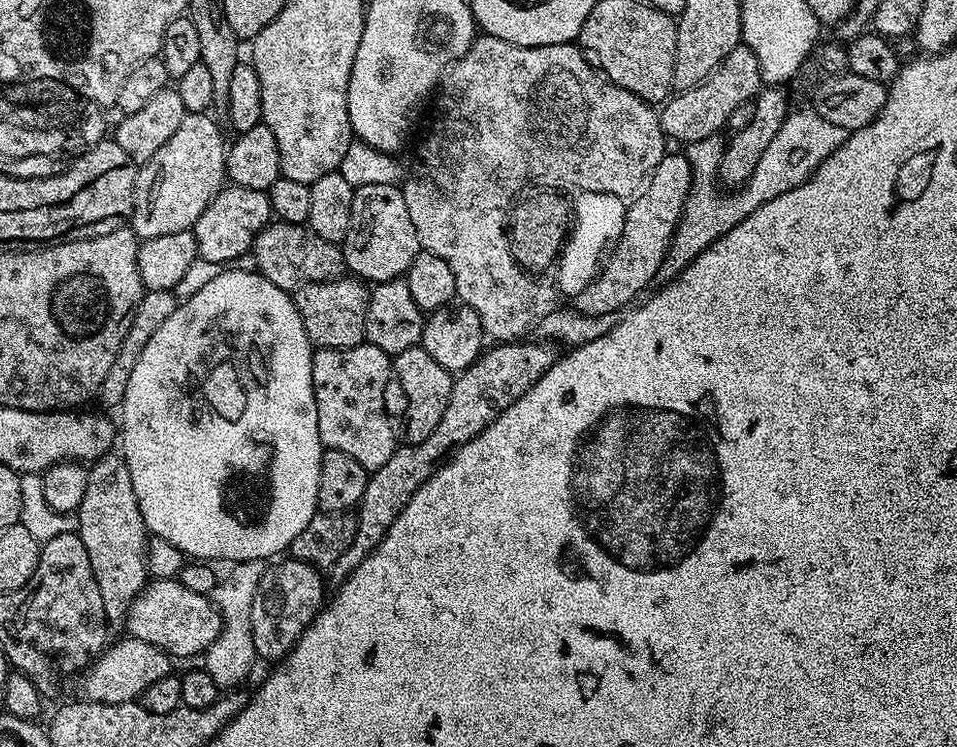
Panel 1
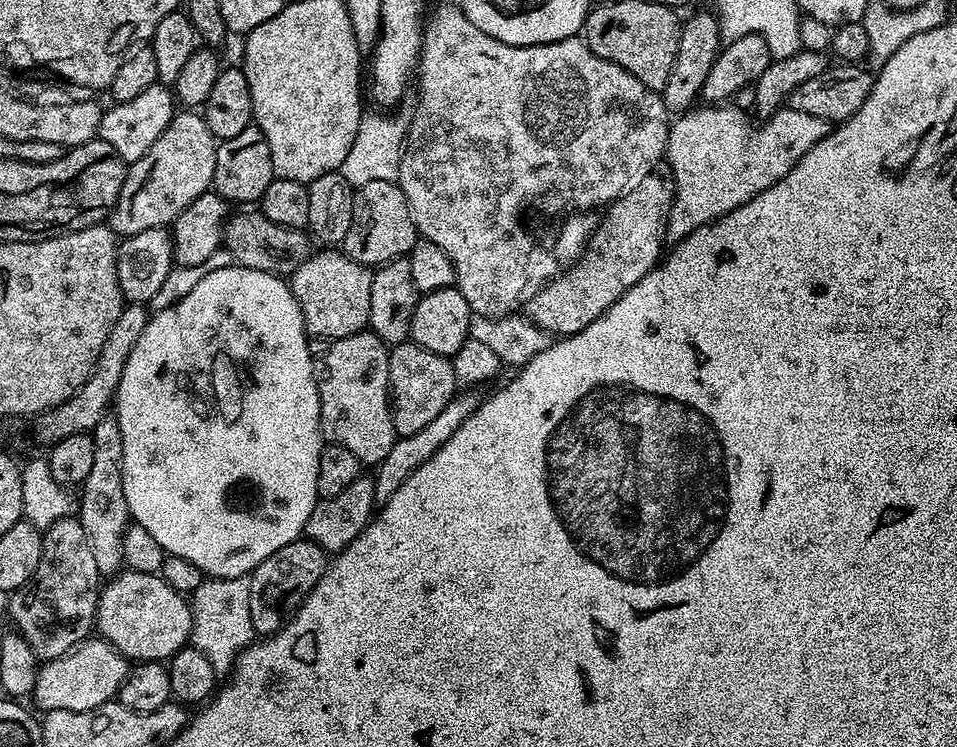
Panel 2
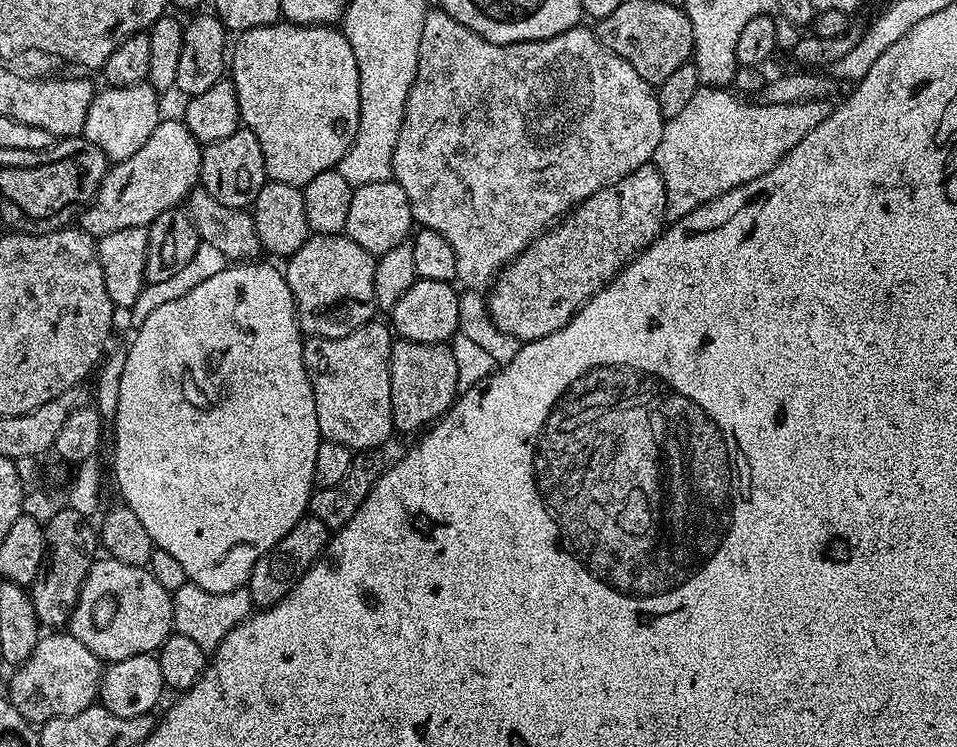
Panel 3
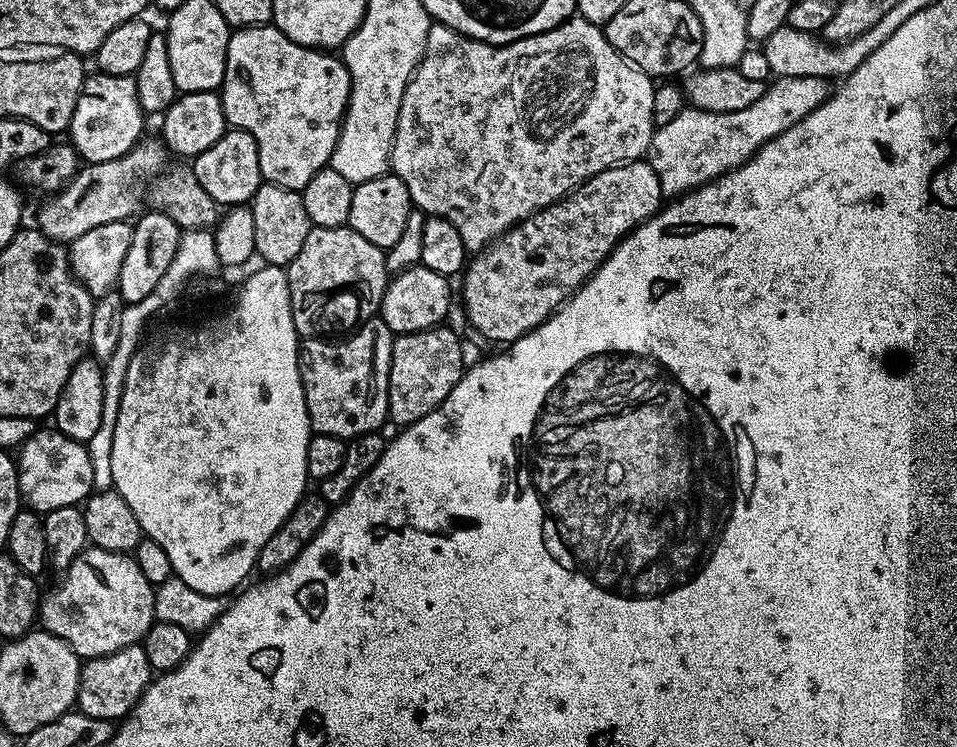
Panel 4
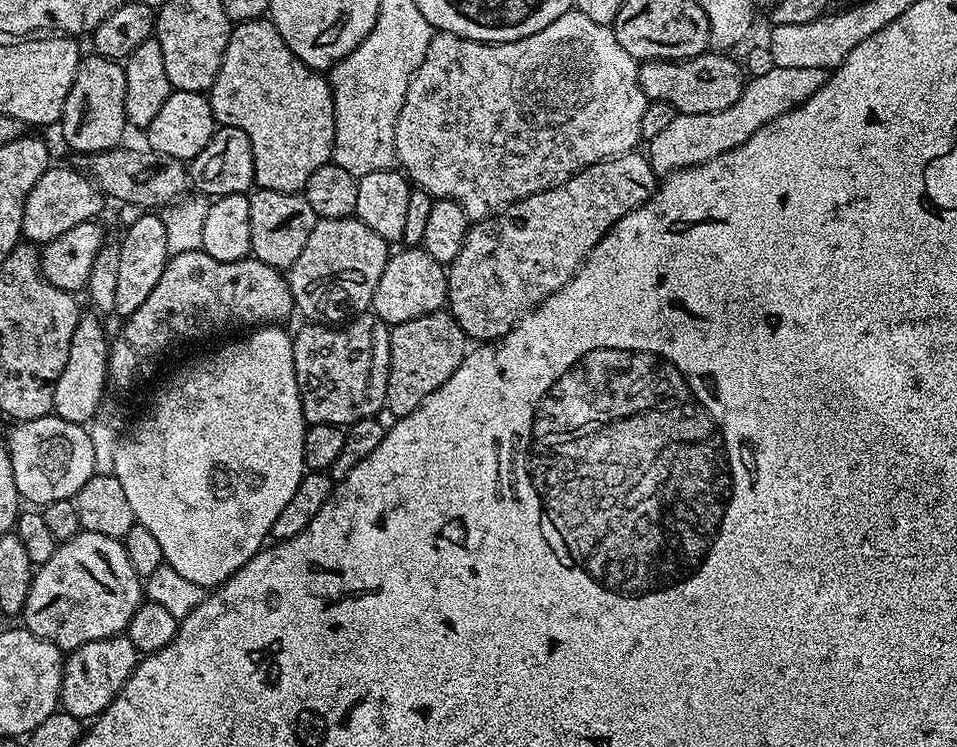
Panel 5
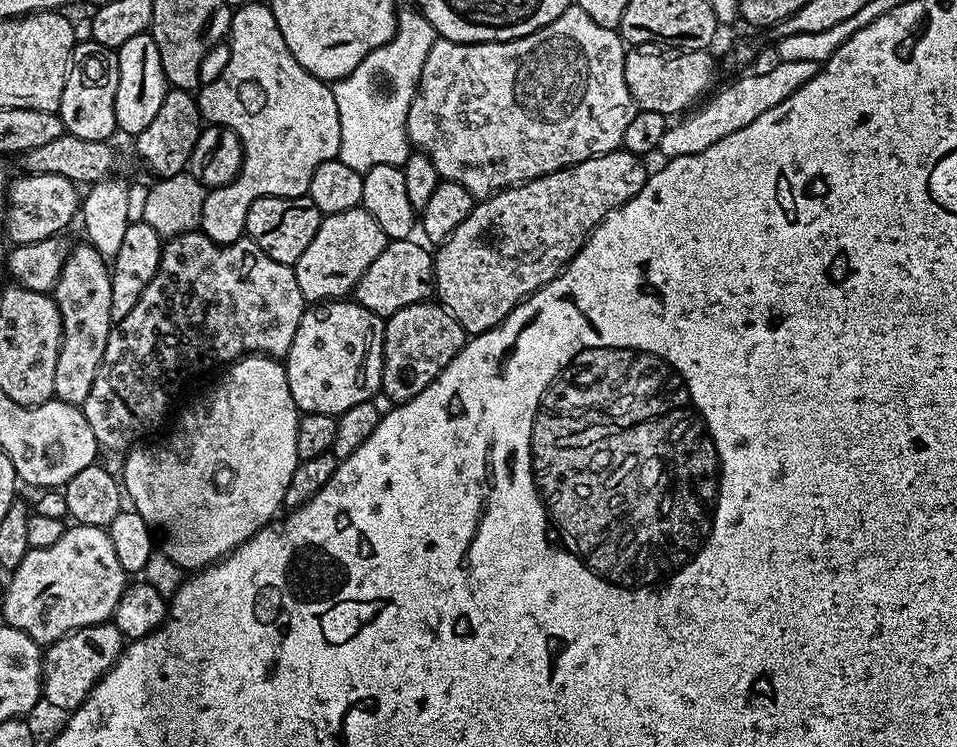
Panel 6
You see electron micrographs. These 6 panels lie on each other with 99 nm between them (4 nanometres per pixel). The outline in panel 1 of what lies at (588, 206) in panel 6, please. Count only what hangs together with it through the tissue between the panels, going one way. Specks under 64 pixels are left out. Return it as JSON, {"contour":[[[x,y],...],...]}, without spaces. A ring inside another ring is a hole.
{"contour":[[[669,151],[662,158],[662,162],[658,162],[643,191],[627,205],[621,236],[617,238],[599,272],[593,281],[574,297],[574,308],[579,315],[619,313],[620,308],[627,309],[633,303],[631,300],[639,292],[649,291],[648,283],[651,285],[655,281],[658,266],[662,266],[666,258],[672,235],[676,233],[691,189],[692,167],[687,155],[680,153],[679,156],[678,153]]]}

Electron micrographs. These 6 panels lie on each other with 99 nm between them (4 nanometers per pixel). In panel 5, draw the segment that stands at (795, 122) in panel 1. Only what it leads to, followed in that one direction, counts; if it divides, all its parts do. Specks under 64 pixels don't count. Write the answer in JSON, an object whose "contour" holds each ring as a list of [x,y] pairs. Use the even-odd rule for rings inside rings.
{"contour":[[[775,68],[765,76],[751,77],[744,85],[744,92],[726,110],[718,110],[710,114],[677,114],[674,122],[660,131],[653,140],[647,141],[646,155],[652,168],[658,174],[675,172],[678,168],[689,168],[695,164],[704,164],[710,158],[718,158],[718,154],[726,154],[734,150],[750,134],[754,134],[766,122],[794,110],[802,102],[806,102],[828,80],[827,68],[811,68],[807,70],[790,70]]]}

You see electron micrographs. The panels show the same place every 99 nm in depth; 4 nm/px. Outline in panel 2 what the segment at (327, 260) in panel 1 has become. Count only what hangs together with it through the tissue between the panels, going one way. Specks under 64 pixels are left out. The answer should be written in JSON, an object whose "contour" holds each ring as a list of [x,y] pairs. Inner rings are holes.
{"contour":[[[259,210],[237,212],[240,212],[237,216],[232,214],[227,217],[222,233],[222,244],[239,267],[262,270],[266,274],[288,278],[294,270],[298,270],[298,266],[302,266],[302,262],[308,260],[310,236],[307,231],[278,226],[278,222],[270,222],[270,218],[266,218]]]}

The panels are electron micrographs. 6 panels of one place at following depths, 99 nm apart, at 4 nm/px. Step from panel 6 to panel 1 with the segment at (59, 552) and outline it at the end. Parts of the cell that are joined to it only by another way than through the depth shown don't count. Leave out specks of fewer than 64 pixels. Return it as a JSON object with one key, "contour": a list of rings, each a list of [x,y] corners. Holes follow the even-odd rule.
{"contour":[[[153,579],[134,598],[128,611],[126,628],[131,635],[142,642],[150,642],[150,646],[161,648],[173,658],[199,657],[214,642],[214,638],[218,638],[220,614],[209,597],[186,590],[179,579]]]}

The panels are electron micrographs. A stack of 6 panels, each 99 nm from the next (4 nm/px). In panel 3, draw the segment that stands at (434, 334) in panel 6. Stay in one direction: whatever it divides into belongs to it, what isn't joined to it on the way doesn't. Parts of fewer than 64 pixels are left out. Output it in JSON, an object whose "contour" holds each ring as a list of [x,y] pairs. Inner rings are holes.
{"contour":[[[393,339],[390,350],[390,406],[392,426],[397,433],[419,433],[435,424],[452,407],[461,387],[460,364],[448,347],[447,343]]]}

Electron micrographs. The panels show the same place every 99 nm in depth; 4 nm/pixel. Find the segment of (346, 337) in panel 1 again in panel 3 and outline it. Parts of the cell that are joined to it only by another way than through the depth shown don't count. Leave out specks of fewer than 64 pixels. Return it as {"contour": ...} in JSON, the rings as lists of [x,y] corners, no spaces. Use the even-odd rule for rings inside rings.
{"contour":[[[347,234],[309,235],[301,248],[287,257],[284,277],[296,303],[296,321],[305,337],[317,340],[342,338],[377,315],[374,298],[374,270],[377,257],[371,256]]]}

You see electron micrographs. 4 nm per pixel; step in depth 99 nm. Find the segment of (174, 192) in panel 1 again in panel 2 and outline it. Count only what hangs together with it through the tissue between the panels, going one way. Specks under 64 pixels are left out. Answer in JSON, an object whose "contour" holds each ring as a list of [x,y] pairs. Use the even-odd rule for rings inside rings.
{"contour":[[[177,111],[172,117],[170,126],[158,138],[158,142],[154,142],[154,146],[150,146],[150,150],[146,150],[142,158],[131,161],[127,165],[124,185],[118,194],[118,202],[112,207],[110,213],[110,227],[117,237],[142,234],[142,230],[171,225],[172,221],[178,218],[178,214],[182,214],[182,210],[186,210],[190,202],[194,202],[194,198],[209,191],[214,178],[217,143],[216,135],[210,130],[210,126],[206,126],[203,115],[199,111]]]}

